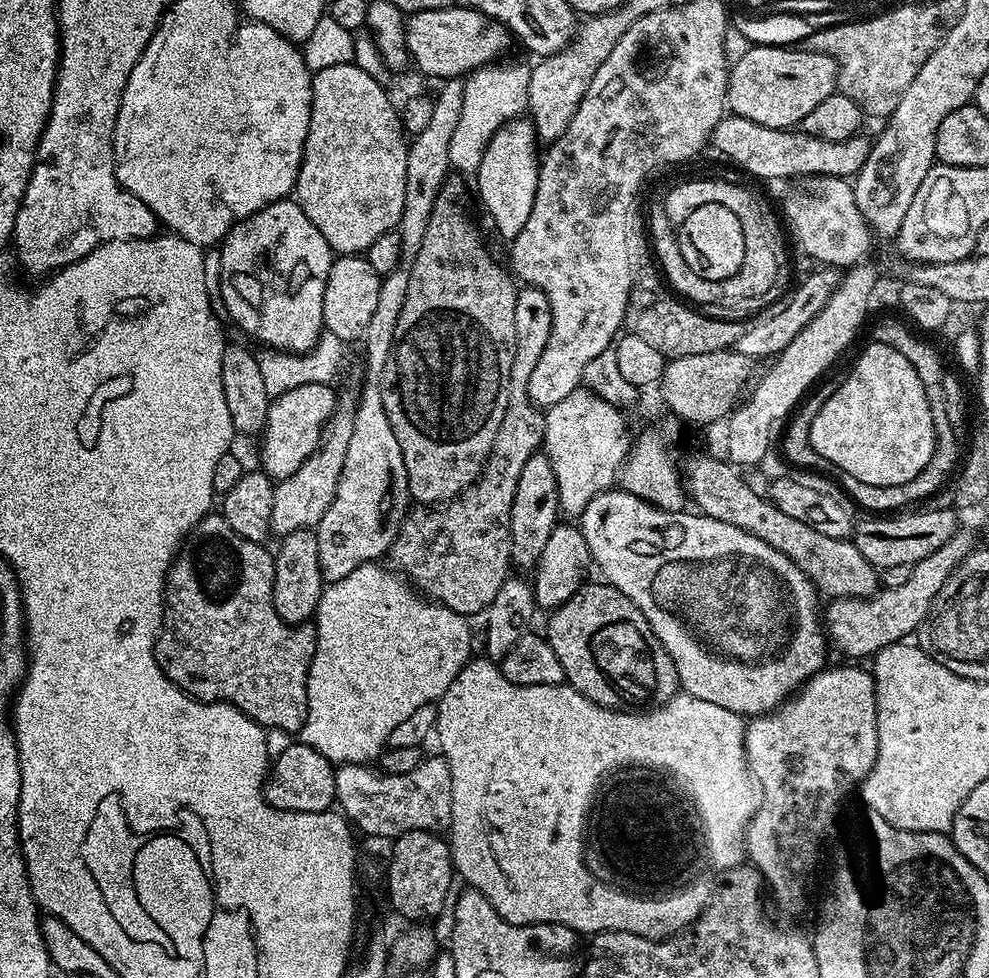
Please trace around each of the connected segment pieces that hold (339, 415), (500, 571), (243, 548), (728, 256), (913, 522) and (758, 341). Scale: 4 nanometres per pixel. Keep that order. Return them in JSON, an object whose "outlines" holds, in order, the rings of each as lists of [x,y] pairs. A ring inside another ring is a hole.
{"outlines":[[[[341,395],[338,410],[330,417],[324,433],[320,436],[320,445],[290,478],[279,481],[274,490],[274,514],[272,515],[272,531],[277,537],[288,536],[294,530],[315,529],[320,523],[322,514],[334,502],[334,494],[338,490],[338,478],[342,474],[342,462],[346,462],[346,450],[350,447],[350,437],[354,435],[354,416],[357,401]]],[[[521,287],[514,302],[514,366],[510,366],[508,409],[496,435],[496,445],[492,447],[488,461],[484,463],[484,471],[475,484],[461,492],[455,500],[449,500],[447,504],[413,507],[405,516],[404,524],[386,553],[387,559],[392,559],[391,567],[407,577],[415,591],[444,608],[469,618],[475,617],[475,612],[480,614],[488,609],[490,602],[494,602],[498,595],[498,590],[502,590],[502,582],[508,580],[512,568],[510,506],[514,506],[518,474],[522,474],[522,466],[526,466],[529,458],[541,451],[544,442],[544,412],[528,397],[528,379],[530,374],[534,374],[534,366],[538,366],[538,358],[542,358],[542,350],[546,350],[546,342],[550,342],[551,325],[550,298],[537,288]]],[[[209,514],[202,517],[198,523],[192,527],[188,534],[188,539],[180,545],[180,551],[176,553],[175,560],[172,561],[172,568],[168,571],[168,579],[164,589],[164,626],[160,629],[159,636],[156,637],[156,661],[158,666],[187,696],[201,702],[223,702],[233,704],[239,712],[245,712],[254,722],[258,722],[265,730],[277,728],[280,732],[299,733],[300,728],[306,722],[308,713],[308,699],[306,698],[306,682],[308,681],[308,671],[310,662],[314,658],[316,649],[316,630],[312,626],[293,626],[278,618],[274,610],[274,556],[271,551],[267,552],[264,544],[255,544],[246,538],[242,538],[226,522],[223,514]]],[[[718,202],[704,203],[698,206],[698,210],[690,210],[690,218],[678,226],[678,237],[686,264],[702,278],[729,280],[742,266],[746,250],[742,222],[738,222],[738,217]]],[[[928,508],[925,512],[904,510],[899,514],[872,514],[855,525],[854,543],[873,567],[883,570],[890,566],[917,564],[922,558],[934,554],[958,531],[956,516],[948,508]]],[[[824,266],[819,270],[821,272],[810,273],[796,289],[793,287],[791,289],[791,292],[793,291],[792,297],[790,297],[790,292],[787,299],[785,299],[775,310],[772,310],[777,310],[777,312],[769,311],[767,314],[764,314],[769,314],[769,316],[761,315],[759,317],[761,320],[758,321],[757,324],[751,323],[746,330],[746,334],[737,340],[734,351],[738,354],[746,354],[750,359],[756,362],[759,361],[759,356],[775,358],[779,356],[782,350],[786,350],[786,346],[790,346],[790,342],[794,342],[794,336],[807,326],[808,323],[819,314],[822,308],[826,306],[826,302],[832,296],[832,292],[836,289],[838,283],[837,269],[831,266]]]]}

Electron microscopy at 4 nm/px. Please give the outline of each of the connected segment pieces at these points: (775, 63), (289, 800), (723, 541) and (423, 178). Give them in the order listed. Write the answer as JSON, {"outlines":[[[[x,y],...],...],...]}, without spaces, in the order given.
{"outlines":[[[[757,44],[745,47],[740,57],[735,57],[728,74],[727,107],[731,115],[750,118],[750,122],[758,122],[758,126],[771,128],[795,129],[825,98],[830,98],[836,87],[836,59],[821,52],[806,52],[800,46],[773,46]]],[[[293,742],[289,748],[281,750],[277,760],[275,757],[271,761],[270,771],[264,781],[264,801],[283,812],[327,812],[336,804],[336,768],[326,757],[318,754],[318,750]]],[[[609,490],[600,492],[589,504],[586,510],[578,517],[580,533],[586,538],[586,546],[592,555],[592,563],[598,569],[605,581],[613,584],[650,622],[650,630],[666,646],[666,654],[674,662],[674,670],[678,670],[680,687],[687,695],[694,698],[702,698],[702,702],[714,702],[714,706],[723,706],[726,710],[734,710],[734,714],[745,718],[755,718],[770,712],[775,712],[795,693],[803,688],[804,683],[817,672],[823,672],[826,667],[824,661],[824,644],[826,645],[826,628],[822,623],[821,605],[816,605],[818,589],[812,583],[810,577],[782,550],[776,550],[770,546],[770,542],[764,542],[754,534],[746,530],[740,530],[738,526],[730,526],[730,522],[718,522],[714,518],[697,514],[695,511],[667,512],[661,508],[655,508],[650,502],[638,498],[634,494],[623,490]]],[[[460,78],[443,81],[439,86],[440,93],[434,96],[434,111],[430,122],[422,130],[422,134],[411,137],[406,154],[406,202],[402,206],[402,218],[398,225],[402,242],[401,265],[411,266],[418,250],[422,246],[422,238],[426,238],[426,226],[430,226],[430,214],[434,210],[434,202],[442,190],[444,181],[450,175],[452,163],[452,139],[454,130],[458,130],[458,118],[462,118],[464,105],[465,81]]]]}

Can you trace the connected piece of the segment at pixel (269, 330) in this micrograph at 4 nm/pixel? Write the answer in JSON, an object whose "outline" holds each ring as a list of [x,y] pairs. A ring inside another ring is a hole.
{"outline":[[[295,199],[279,200],[245,220],[239,220],[224,235],[220,251],[220,300],[228,316],[252,340],[277,352],[309,352],[324,331],[322,298],[326,298],[326,278],[334,259],[331,246],[318,234],[318,226],[306,218]]]}

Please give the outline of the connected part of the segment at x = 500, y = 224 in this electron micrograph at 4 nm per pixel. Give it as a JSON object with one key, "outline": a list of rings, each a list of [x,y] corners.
{"outline":[[[531,119],[511,120],[499,128],[494,138],[490,138],[482,154],[482,162],[474,173],[480,200],[504,242],[511,242],[520,233],[522,226],[526,226],[526,218],[530,218],[530,210],[534,210],[542,159],[541,149],[536,149],[536,144],[538,137]]]}

